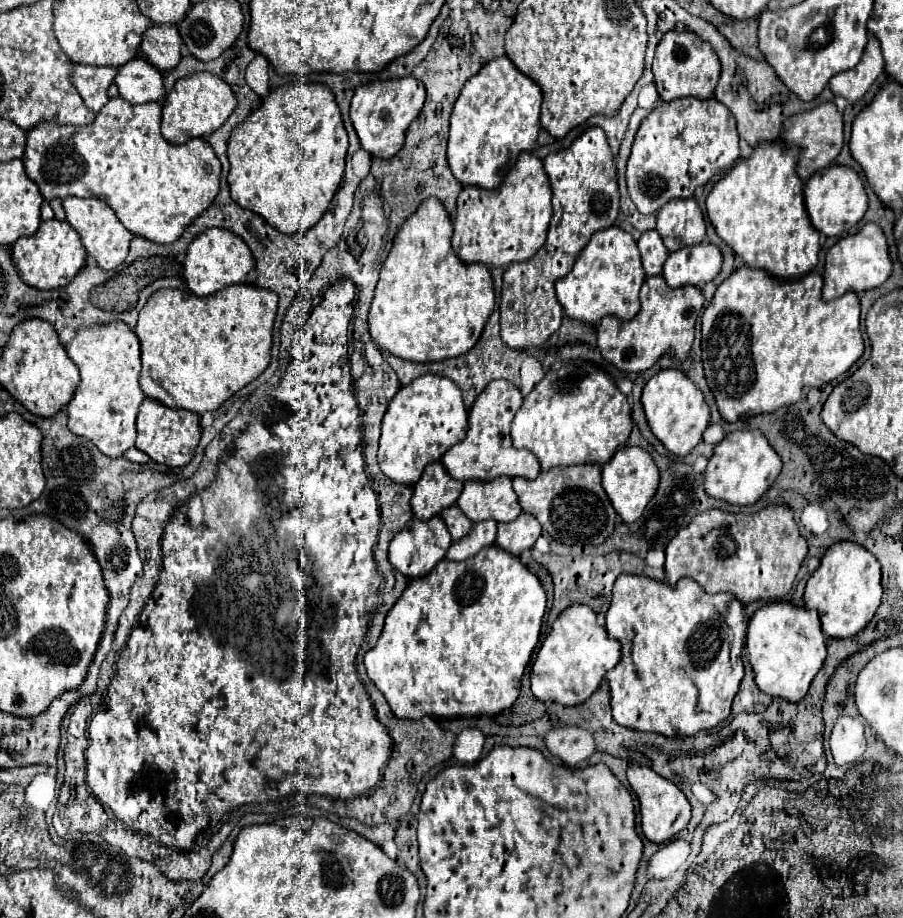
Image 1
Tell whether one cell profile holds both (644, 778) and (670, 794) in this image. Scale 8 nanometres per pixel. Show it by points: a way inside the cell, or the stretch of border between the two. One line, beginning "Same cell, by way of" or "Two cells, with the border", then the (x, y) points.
Same cell, by way of (660, 785)

